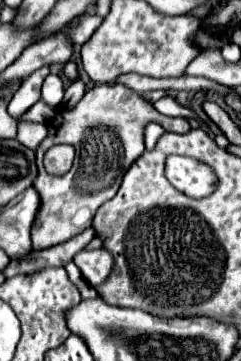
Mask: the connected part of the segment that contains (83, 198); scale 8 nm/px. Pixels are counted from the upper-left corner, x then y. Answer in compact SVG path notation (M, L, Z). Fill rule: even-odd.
M122 84L94 86L74 108L58 110L58 114L48 122L46 140L36 150L38 178L34 180L34 188L40 196L40 208L32 224L32 250L46 250L64 244L92 224L96 210L116 196L128 166L144 152L142 130L148 122L160 124L166 132L186 134L190 130L186 118L160 114L152 102ZM54 144L72 144L76 148L74 166L64 176L50 176L42 166L44 152Z

